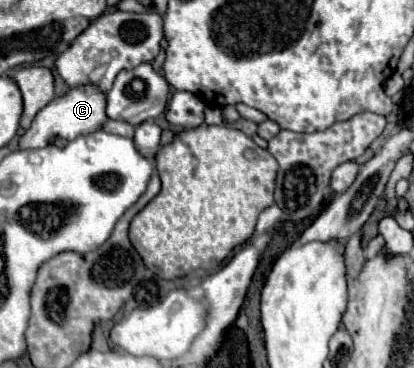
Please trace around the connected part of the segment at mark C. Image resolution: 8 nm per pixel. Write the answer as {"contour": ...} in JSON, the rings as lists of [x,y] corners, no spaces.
{"contour":[[[84,85],[84,87],[70,89],[64,97],[52,99],[52,103],[48,103],[44,109],[38,111],[36,119],[32,121],[32,127],[20,137],[20,149],[40,149],[52,143],[56,137],[76,139],[76,135],[96,131],[108,119],[104,107],[106,107],[106,97],[100,91],[96,91],[96,87]]]}

